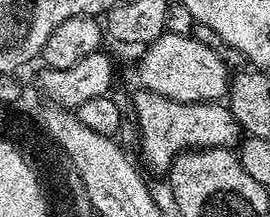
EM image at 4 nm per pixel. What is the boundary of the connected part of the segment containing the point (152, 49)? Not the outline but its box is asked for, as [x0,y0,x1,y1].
[139,34,229,103]

